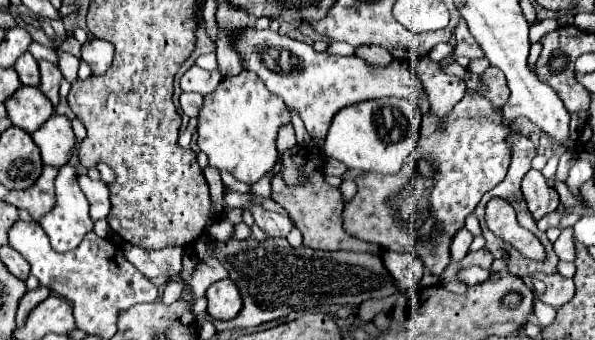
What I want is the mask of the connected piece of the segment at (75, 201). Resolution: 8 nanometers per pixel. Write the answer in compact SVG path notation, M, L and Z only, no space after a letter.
M70 163L62 165L62 169L56 177L56 205L38 223L44 229L44 233L48 235L52 249L56 249L58 253L66 253L66 251L76 249L80 245L80 241L84 239L84 235L88 231L92 231L94 225L92 225L90 215L88 215L88 201L86 201L82 189L78 185L78 175L76 175L74 165L70 165Z

